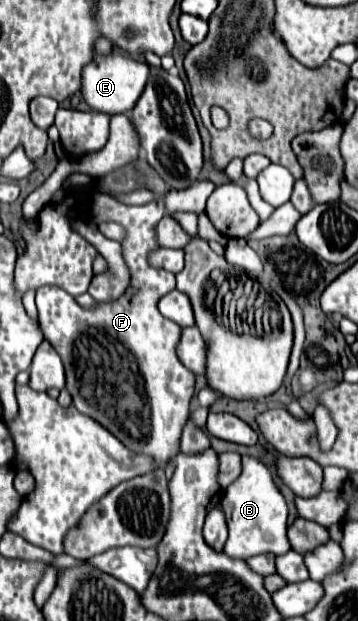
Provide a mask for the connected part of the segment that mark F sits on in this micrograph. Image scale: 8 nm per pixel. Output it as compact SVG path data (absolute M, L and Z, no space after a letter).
M143 159L137 160L137 170L141 172L140 184L145 184L148 190L155 192L159 198L143 206L128 206L115 200L115 198L93 198L91 214L93 220L99 222L119 222L127 230L127 238L121 244L123 256L127 260L127 266L131 270L131 284L127 292L109 304L99 304L95 310L85 310L77 304L76 300L67 292L63 292L57 286L41 286L37 289L37 310L39 310L39 324L45 334L45 340L57 350L65 364L67 372L67 390L73 396L73 406L91 416L93 420L107 426L109 432L113 432L129 450L133 452L145 452L155 458L155 462L163 468L171 458L179 452L179 434L181 426L189 416L189 402L195 392L195 374L187 370L177 356L177 344L181 326L163 318L159 314L157 302L167 292L175 290L175 276L167 270L159 270L147 262L149 254L159 248L159 242L155 238L155 224L166 214L163 204L163 196L169 190L169 186L161 180L159 175Z

